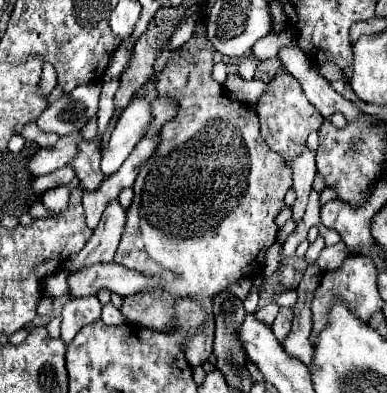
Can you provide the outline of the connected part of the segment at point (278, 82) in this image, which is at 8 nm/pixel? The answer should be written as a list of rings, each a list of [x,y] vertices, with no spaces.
[[[278,71],[276,79],[268,83],[268,91],[258,99],[256,113],[260,117],[260,131],[268,147],[280,153],[284,159],[296,159],[306,149],[306,137],[310,131],[318,131],[324,117],[306,99],[302,87],[286,71]]]

